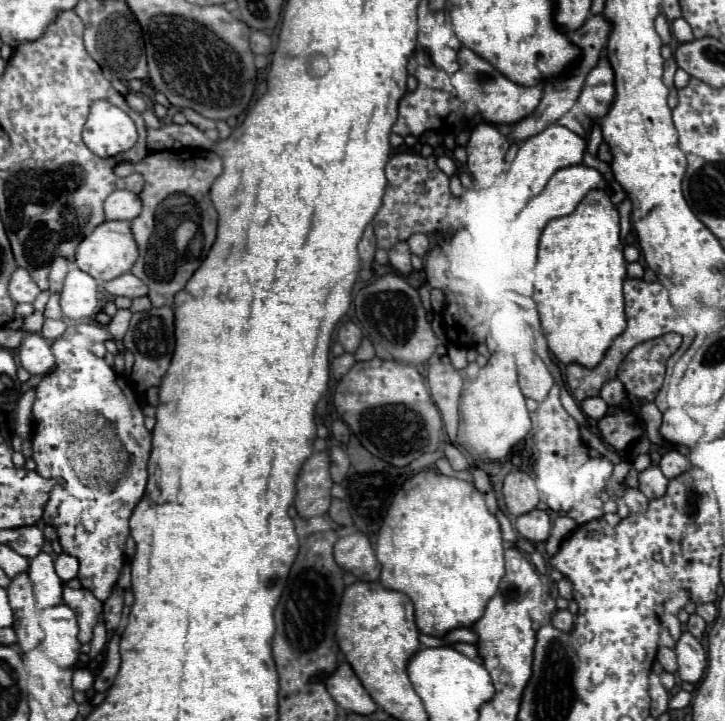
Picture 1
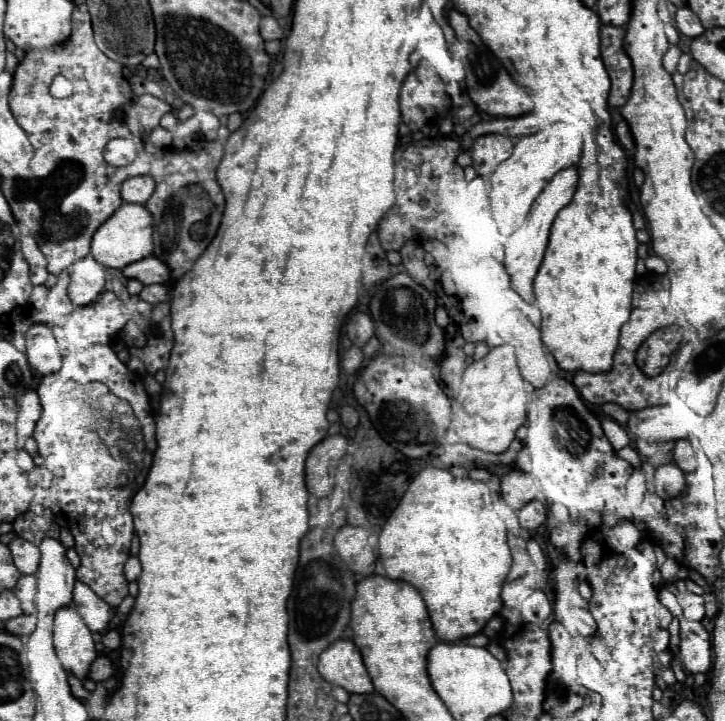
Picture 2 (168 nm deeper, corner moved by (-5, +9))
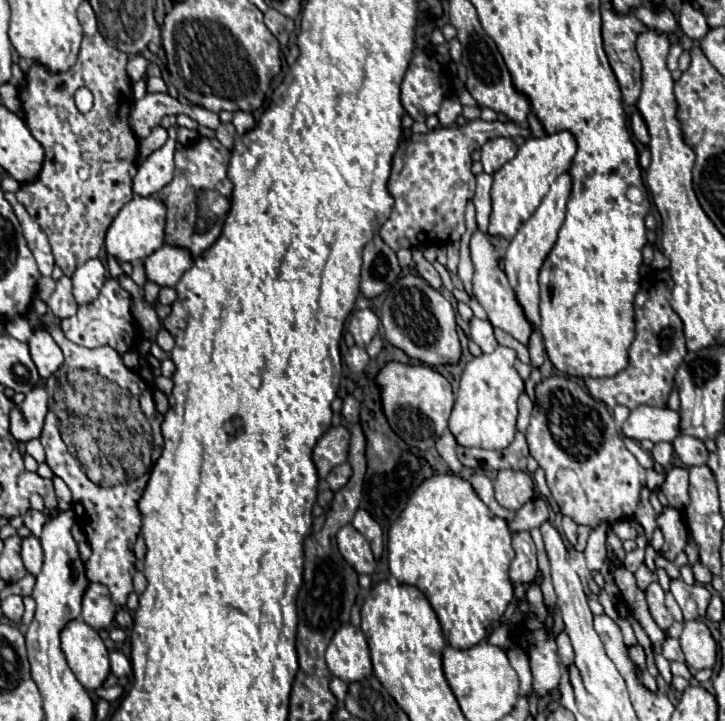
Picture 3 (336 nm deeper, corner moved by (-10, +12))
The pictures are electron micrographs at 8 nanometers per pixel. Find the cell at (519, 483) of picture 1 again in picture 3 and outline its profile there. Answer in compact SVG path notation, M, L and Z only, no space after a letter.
M500 470L494 478L494 496L500 506L518 510L534 496L534 482L526 472Z

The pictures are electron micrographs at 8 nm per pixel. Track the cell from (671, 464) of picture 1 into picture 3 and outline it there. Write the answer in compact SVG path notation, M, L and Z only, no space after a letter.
M676 438L674 451L686 467L706 464L706 458L709 454L704 442L696 440L696 438Z

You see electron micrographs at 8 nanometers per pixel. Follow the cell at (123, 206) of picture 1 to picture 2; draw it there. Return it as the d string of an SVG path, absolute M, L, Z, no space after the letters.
M149 175L147 177L131 177L131 179L125 179L121 183L119 197L125 203L143 205L153 195L153 189L155 189L155 183L153 183L153 179Z

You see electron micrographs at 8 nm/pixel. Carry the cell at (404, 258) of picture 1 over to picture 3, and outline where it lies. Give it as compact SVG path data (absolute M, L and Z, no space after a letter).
M418 248L412 250L412 256L414 256L414 262L416 262L416 266L418 266L420 276L422 276L432 288L440 290L440 288L442 288L442 280L440 280L440 274L434 270L434 266L422 256L422 252L420 252Z

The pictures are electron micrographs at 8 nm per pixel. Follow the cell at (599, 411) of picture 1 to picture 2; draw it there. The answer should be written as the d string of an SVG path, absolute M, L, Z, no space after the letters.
M603 403L601 409L605 415L609 415L611 419L615 419L619 423L627 423L627 419L629 419L629 411L619 407L619 403Z

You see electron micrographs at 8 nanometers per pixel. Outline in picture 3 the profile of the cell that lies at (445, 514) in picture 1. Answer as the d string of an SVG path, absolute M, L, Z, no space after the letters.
M454 474L424 480L388 530L388 564L400 584L416 586L432 604L448 644L456 650L484 642L500 626L514 588L508 576L514 550L506 520L494 516L470 482Z

